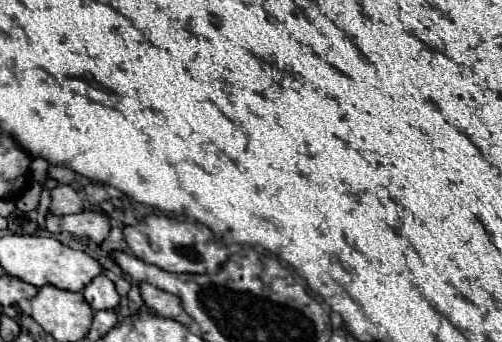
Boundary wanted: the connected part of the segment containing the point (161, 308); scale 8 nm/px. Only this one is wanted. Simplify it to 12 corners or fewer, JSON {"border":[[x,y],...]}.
{"border":[[139,283],[145,305],[159,317],[191,325],[179,299]]}

